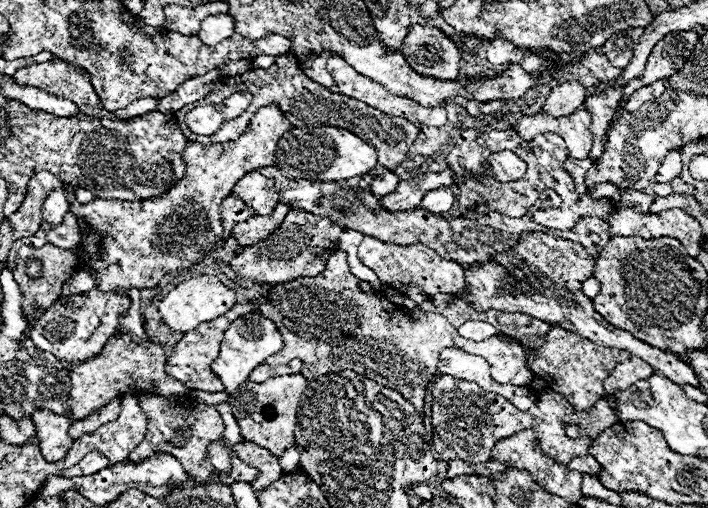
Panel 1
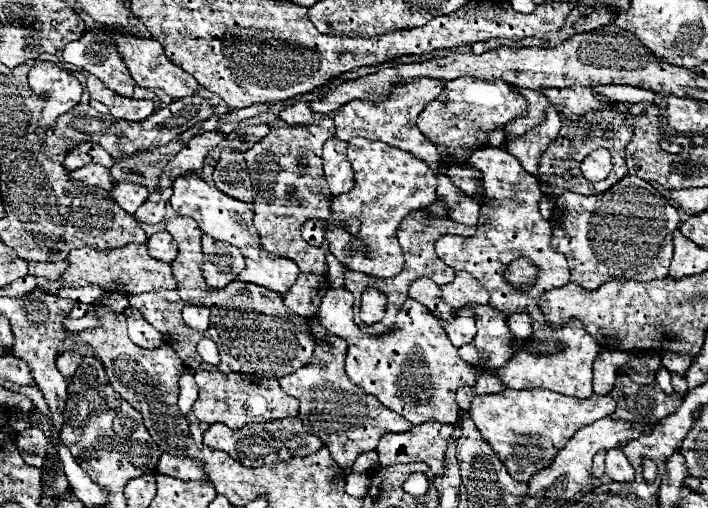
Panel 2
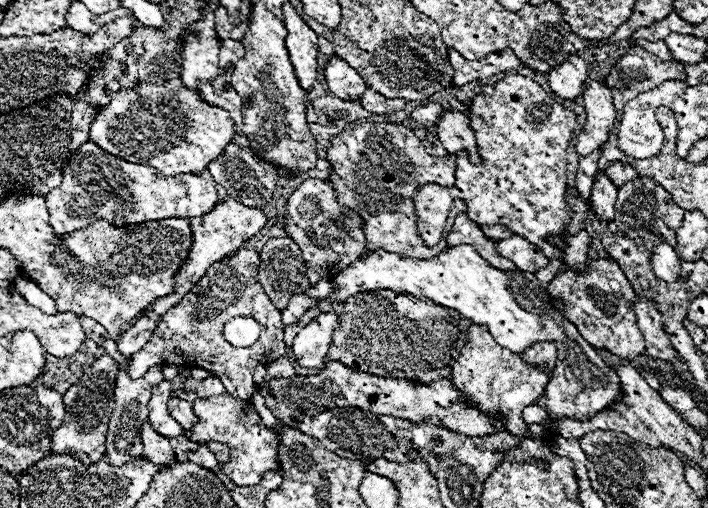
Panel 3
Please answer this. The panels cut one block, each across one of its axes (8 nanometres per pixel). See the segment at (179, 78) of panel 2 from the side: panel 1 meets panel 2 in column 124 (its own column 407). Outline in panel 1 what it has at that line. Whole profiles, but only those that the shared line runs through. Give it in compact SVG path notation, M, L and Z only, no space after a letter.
M414 24L400 48L410 68L436 80L456 80L460 54L456 44L436 26Z

